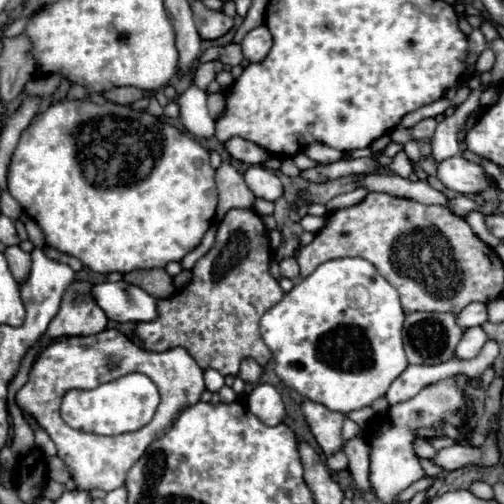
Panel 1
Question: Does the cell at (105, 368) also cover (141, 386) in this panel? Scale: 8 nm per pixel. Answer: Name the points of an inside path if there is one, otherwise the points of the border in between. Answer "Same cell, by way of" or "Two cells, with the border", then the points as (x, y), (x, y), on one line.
Two cells, with the border (144, 426), (152, 421), (161, 402), (158, 387), (145, 374), (127, 373), (127, 376), (118, 378), (118, 381), (102, 384), (93, 390), (72, 390)

